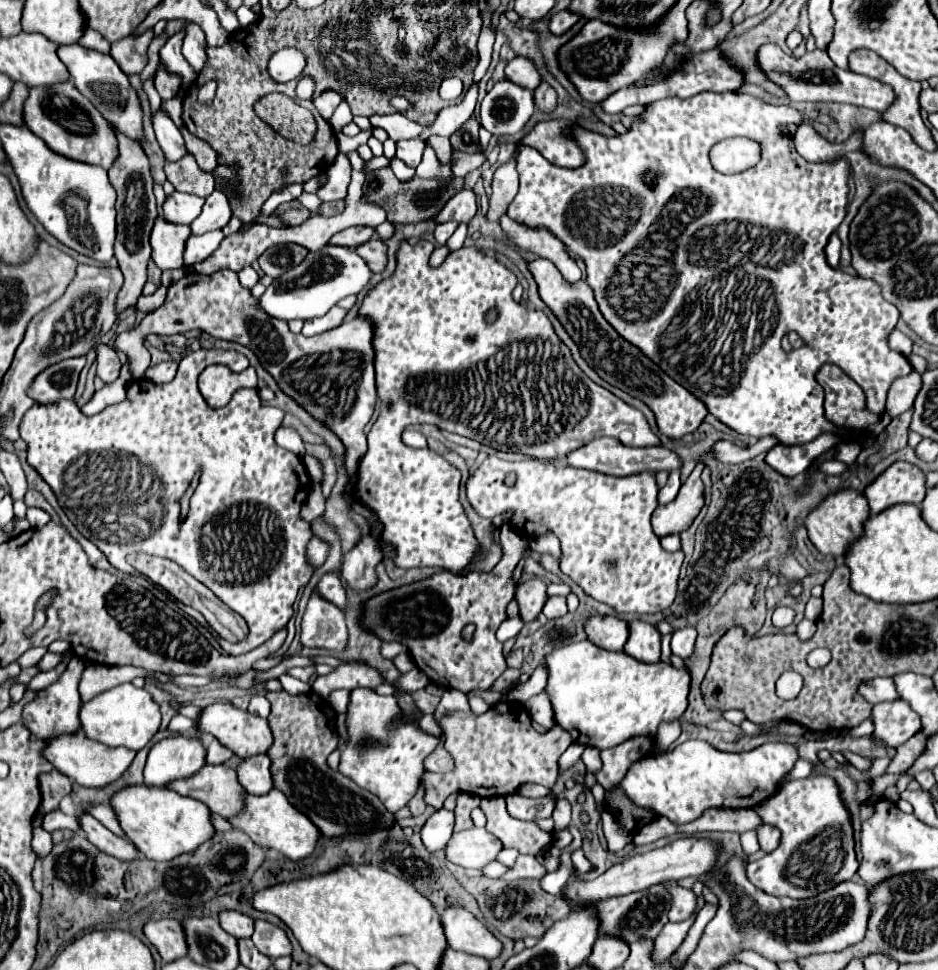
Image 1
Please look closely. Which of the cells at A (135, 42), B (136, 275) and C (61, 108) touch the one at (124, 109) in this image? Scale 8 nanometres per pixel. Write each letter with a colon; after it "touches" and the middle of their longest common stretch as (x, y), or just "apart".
A: touches (118, 64)
B: touches (127, 137)
C: touches (92, 103)

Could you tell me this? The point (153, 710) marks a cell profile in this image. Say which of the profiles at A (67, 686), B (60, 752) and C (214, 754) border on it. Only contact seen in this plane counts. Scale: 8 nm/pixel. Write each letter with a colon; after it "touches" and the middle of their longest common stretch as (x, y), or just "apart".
A: touches (78, 715)
B: touches (105, 743)
C: apart

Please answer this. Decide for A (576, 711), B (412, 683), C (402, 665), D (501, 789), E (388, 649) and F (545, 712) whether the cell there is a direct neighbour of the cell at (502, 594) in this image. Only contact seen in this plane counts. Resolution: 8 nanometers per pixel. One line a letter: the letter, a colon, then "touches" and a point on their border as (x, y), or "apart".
A: apart
B: touches (424, 673)
C: touches (412, 658)
D: touches (457, 689)
E: touches (399, 642)
F: apart

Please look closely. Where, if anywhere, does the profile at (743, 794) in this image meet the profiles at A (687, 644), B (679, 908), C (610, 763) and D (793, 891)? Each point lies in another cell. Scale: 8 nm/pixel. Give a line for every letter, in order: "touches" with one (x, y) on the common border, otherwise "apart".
A: apart
B: apart
C: touches (628, 767)
D: touches (765, 799)

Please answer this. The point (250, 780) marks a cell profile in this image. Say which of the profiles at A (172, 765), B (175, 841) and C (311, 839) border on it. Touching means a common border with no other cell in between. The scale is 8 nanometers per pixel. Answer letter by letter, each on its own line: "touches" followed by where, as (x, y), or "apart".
A: apart
B: apart
C: touches (260, 795)

